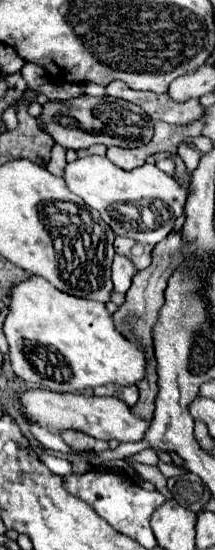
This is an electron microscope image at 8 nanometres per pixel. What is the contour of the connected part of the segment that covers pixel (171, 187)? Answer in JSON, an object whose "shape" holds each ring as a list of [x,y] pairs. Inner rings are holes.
{"shape":[[[96,154],[94,156],[76,158],[74,162],[68,162],[66,168],[64,168],[64,180],[66,180],[66,186],[70,188],[70,192],[80,196],[90,208],[96,208],[100,212],[100,218],[104,222],[108,222],[108,226],[114,232],[116,232],[116,222],[110,218],[110,212],[114,210],[116,202],[140,202],[142,198],[146,198],[146,200],[164,200],[166,206],[172,212],[172,218],[166,224],[162,224],[160,228],[156,228],[152,232],[124,232],[120,228],[120,224],[118,224],[118,232],[116,234],[130,236],[130,238],[136,238],[136,240],[148,242],[148,244],[158,244],[160,240],[164,240],[170,234],[170,230],[174,226],[174,220],[178,218],[180,210],[184,208],[184,202],[186,202],[186,196],[188,196],[188,188],[182,188],[180,184],[176,184],[172,176],[164,174],[154,164],[144,164],[140,168],[136,168],[136,170],[126,172],[126,170],[114,166],[106,156],[96,156]],[[144,174],[148,174],[148,176],[144,176]]]}

